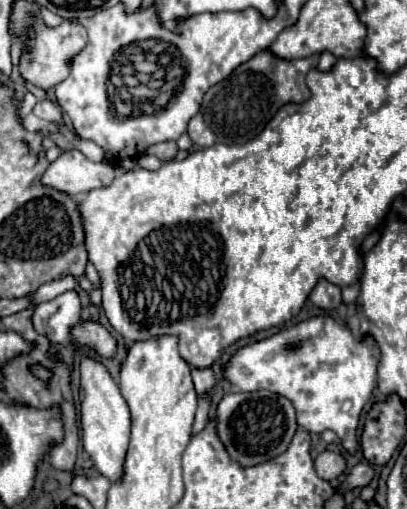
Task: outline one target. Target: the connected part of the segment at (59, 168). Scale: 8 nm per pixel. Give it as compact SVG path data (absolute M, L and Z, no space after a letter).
M79 150L63 152L45 170L41 184L69 196L87 194L89 190L109 186L115 178L115 170L107 162L91 162Z

